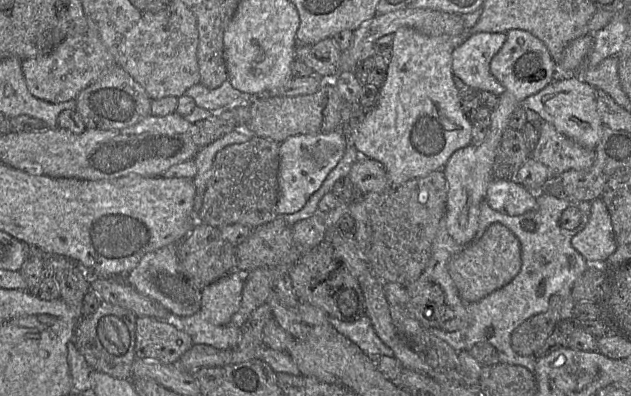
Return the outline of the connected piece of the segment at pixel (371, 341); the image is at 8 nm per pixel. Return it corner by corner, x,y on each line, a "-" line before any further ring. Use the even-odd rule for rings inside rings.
364,315
354,322
344,322
328,316
329,323
343,336
355,343
370,358
393,357
394,353
376,334
371,320

